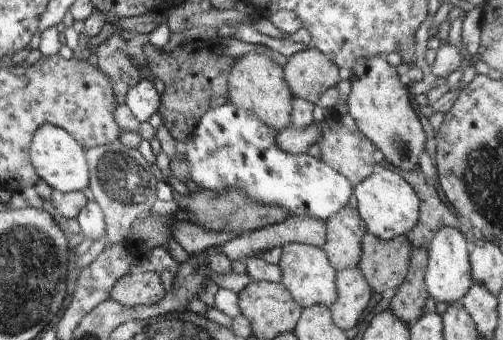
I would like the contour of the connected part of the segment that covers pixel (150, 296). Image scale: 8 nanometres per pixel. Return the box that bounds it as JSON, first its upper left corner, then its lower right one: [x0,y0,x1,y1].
[110,272,167,307]

